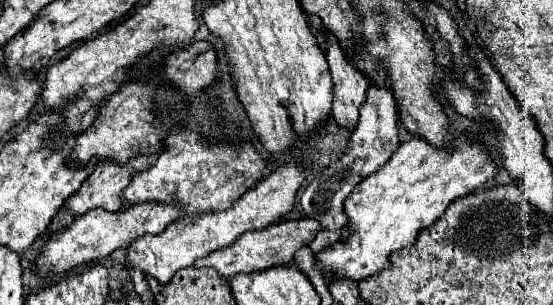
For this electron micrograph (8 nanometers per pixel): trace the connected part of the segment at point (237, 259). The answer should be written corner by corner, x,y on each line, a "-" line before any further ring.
300,218
300,220
282,220
278,224
272,224
264,230
252,230
242,234
234,244
220,248
212,254
208,254
206,258
198,258
194,262
196,268
214,268
222,278
232,280
236,274
252,274
258,270
268,270
272,266
282,266
292,262
294,252
306,242
312,242
314,236
318,234
320,224
314,218

